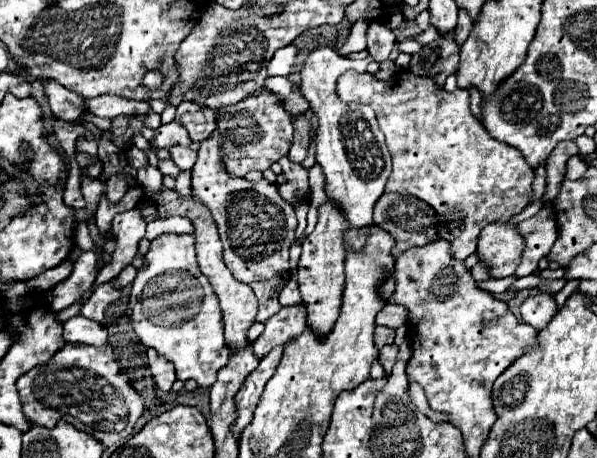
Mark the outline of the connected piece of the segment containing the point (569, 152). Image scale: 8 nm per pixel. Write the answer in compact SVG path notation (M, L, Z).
M562 141L554 147L554 151L550 153L548 161L546 161L546 205L554 199L554 195L558 193L558 183L564 179L564 171L566 171L566 161L568 157L578 155L578 147L574 141Z

